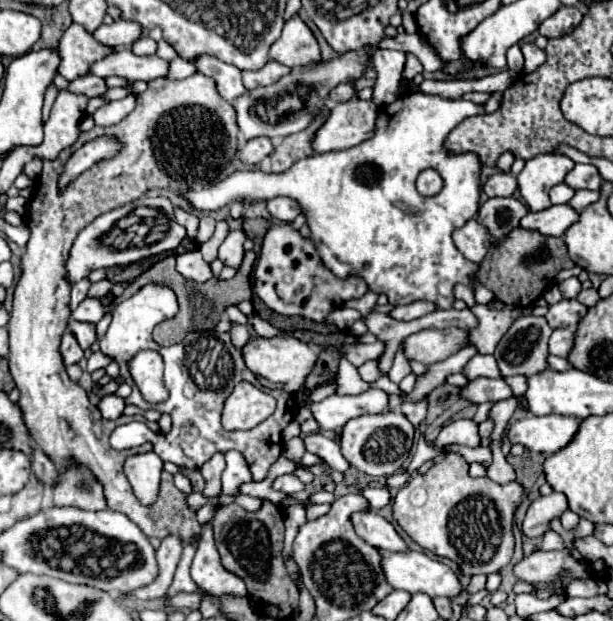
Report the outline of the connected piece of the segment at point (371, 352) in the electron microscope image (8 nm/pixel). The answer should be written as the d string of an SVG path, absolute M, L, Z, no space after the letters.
M373 342L373 344L353 344L353 346L341 346L339 354L345 356L353 366L361 366L367 360L377 360L383 356L383 342Z

